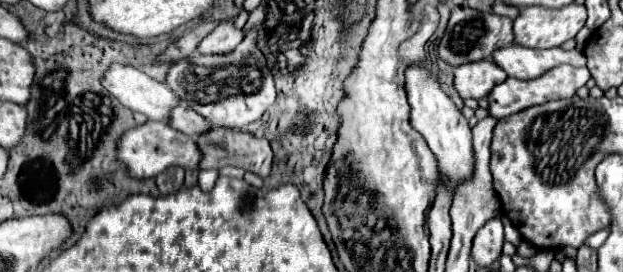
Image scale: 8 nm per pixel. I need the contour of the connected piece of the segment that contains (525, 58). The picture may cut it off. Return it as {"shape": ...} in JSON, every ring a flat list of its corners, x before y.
{"shape":[[511,44,497,50,497,54,493,54,493,62,499,68,503,68,511,78,533,80,559,64,585,66,585,54,579,50,565,52,561,48,529,50,529,48]]}

